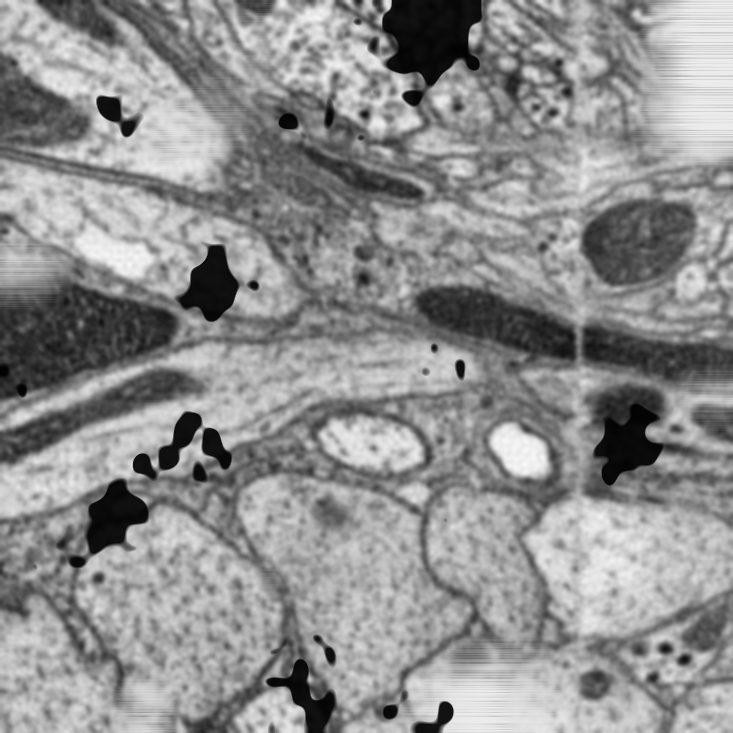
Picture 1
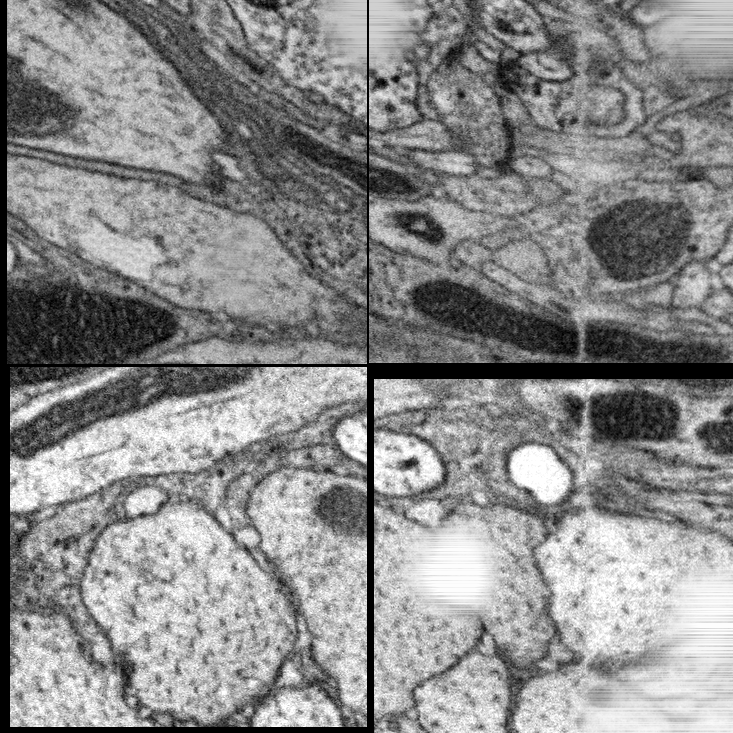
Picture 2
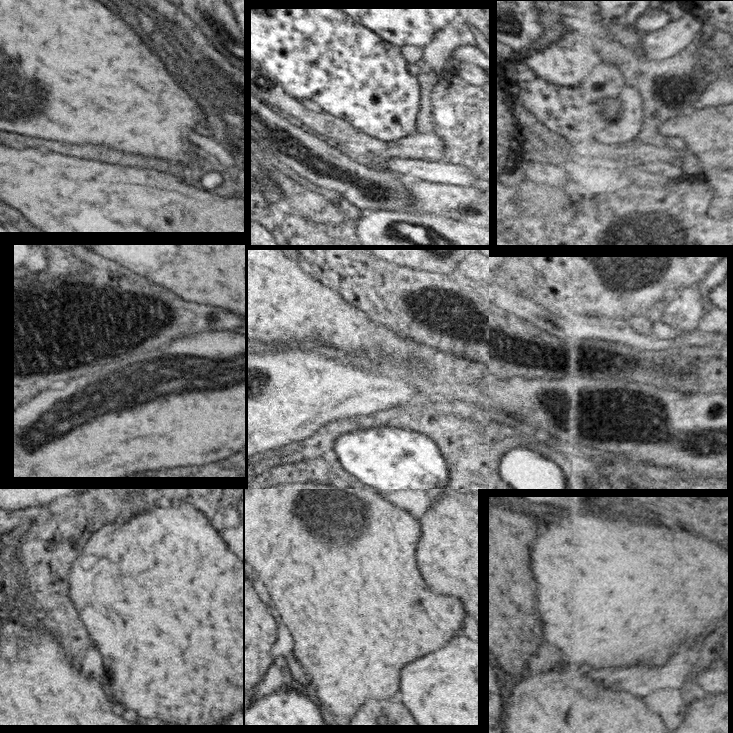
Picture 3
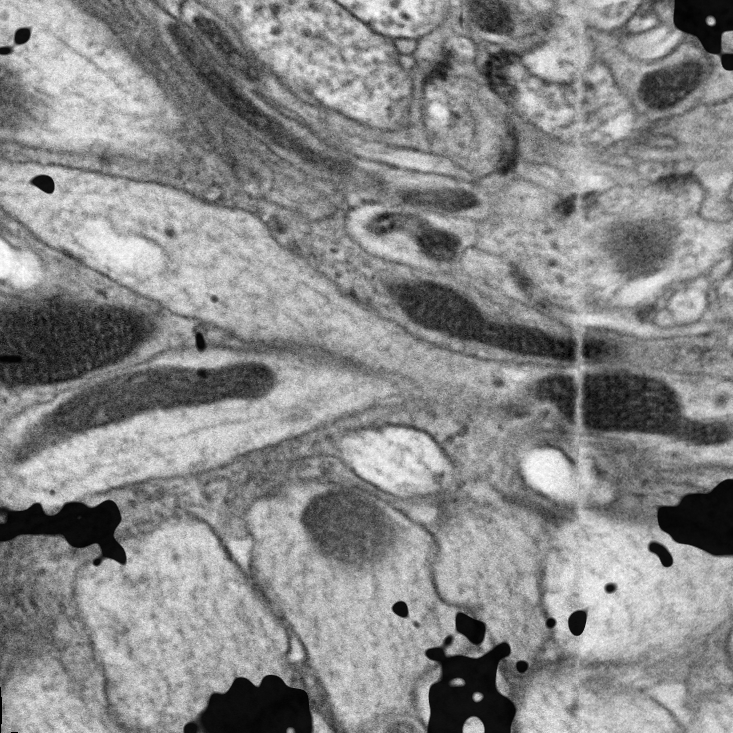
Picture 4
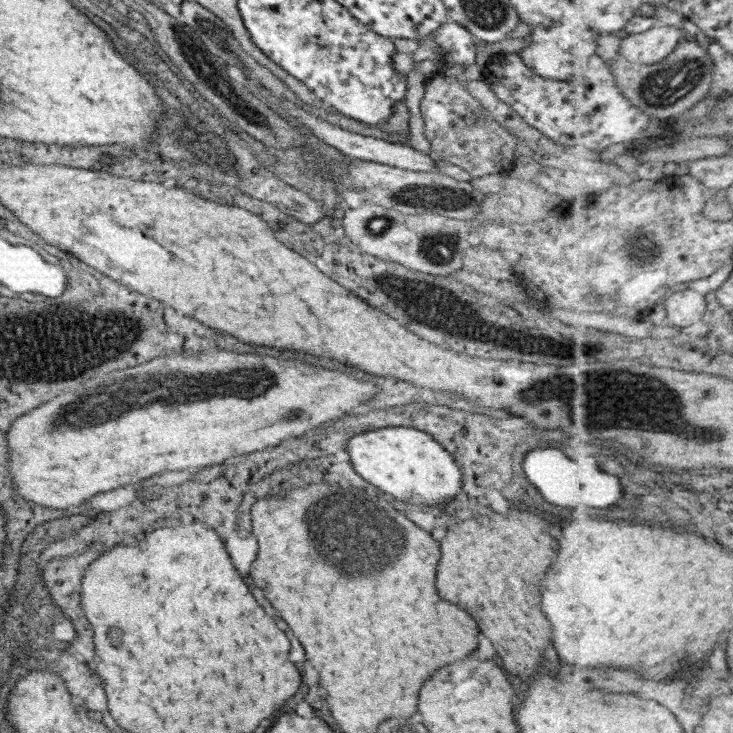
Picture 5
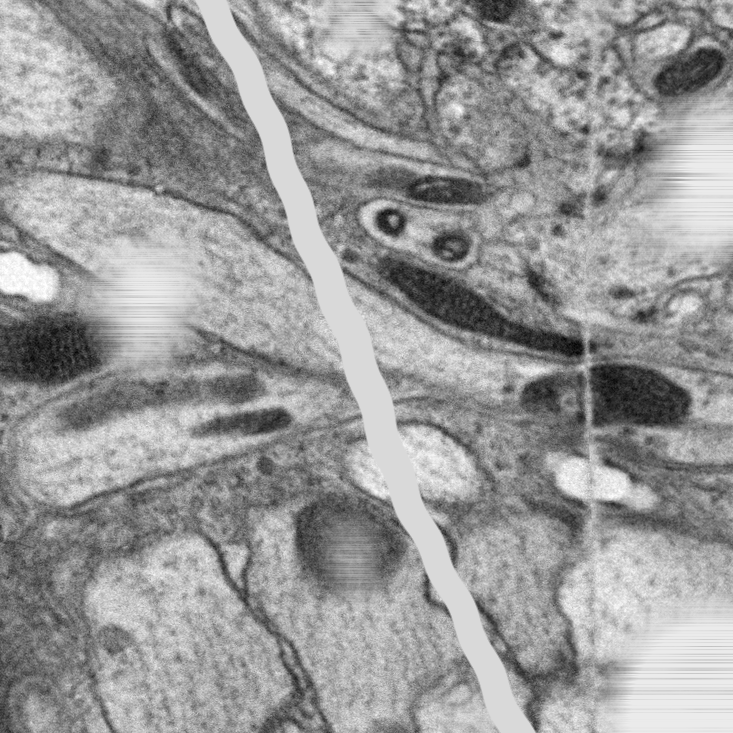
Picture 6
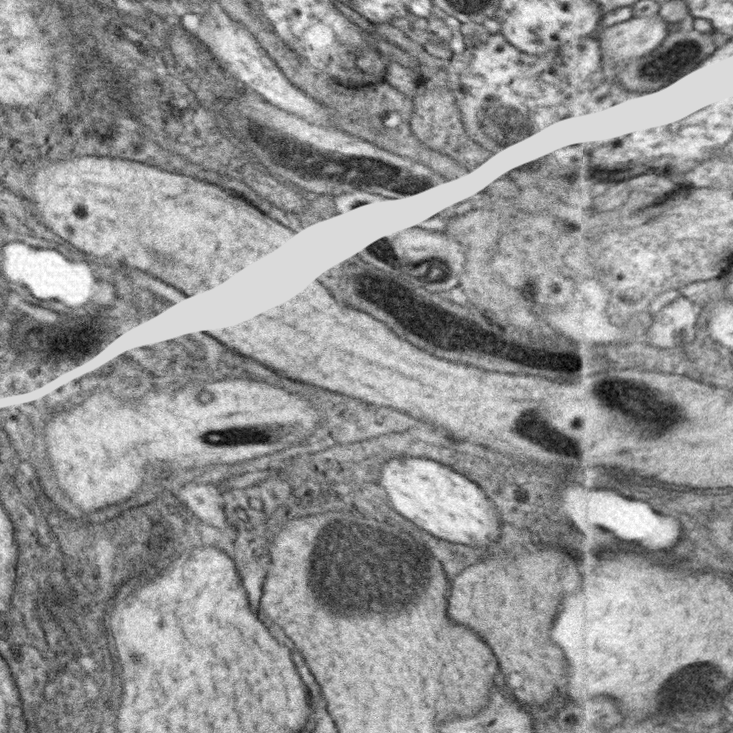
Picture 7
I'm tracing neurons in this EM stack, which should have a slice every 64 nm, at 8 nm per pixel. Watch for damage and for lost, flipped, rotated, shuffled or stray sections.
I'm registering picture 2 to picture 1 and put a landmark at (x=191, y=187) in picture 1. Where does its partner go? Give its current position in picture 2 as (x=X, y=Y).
(x=197, y=184)

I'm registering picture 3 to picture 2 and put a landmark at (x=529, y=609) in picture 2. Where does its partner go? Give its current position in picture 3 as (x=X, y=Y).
(x=516, y=605)

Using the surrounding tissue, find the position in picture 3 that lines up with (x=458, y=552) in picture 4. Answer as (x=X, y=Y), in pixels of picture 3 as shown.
(x=446, y=543)

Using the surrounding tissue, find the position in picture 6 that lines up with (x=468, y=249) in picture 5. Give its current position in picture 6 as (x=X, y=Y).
(x=482, y=243)

